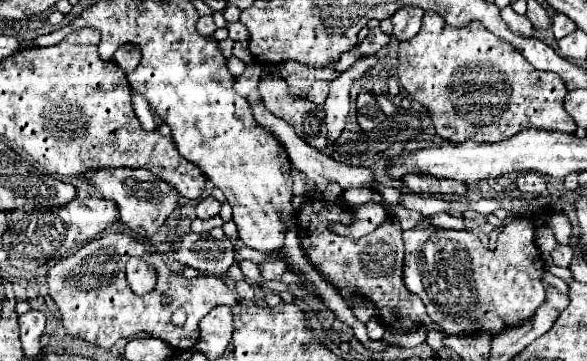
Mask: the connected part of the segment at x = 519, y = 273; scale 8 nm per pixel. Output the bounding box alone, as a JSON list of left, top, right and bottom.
[403,219,545,335]

